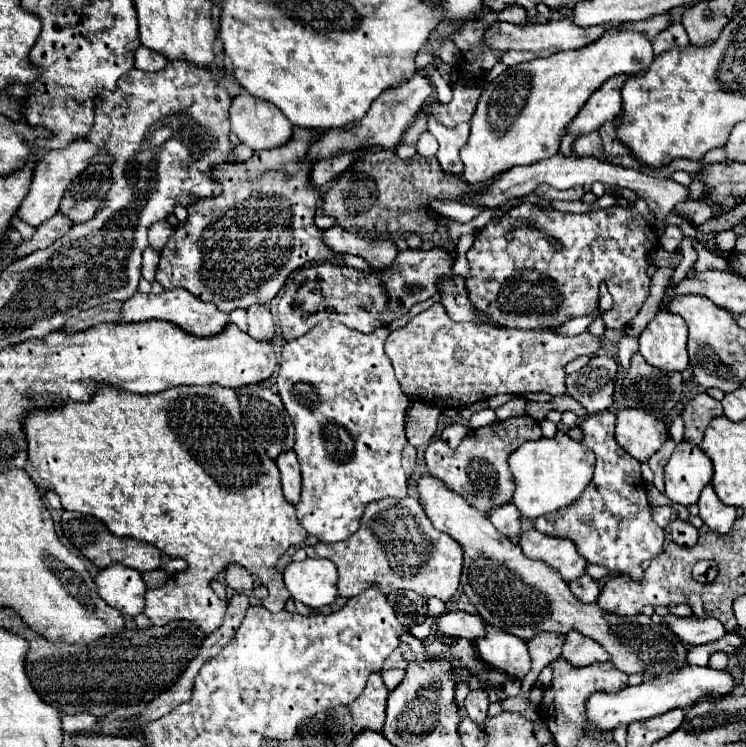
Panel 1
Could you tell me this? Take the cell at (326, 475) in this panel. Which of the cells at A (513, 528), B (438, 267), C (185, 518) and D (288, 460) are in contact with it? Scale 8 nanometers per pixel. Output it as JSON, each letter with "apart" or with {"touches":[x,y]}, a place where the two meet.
{"A":"apart","B":{"touches":[342,324]},"C":{"touches":[299,522]},"D":{"touches":[300,474]}}

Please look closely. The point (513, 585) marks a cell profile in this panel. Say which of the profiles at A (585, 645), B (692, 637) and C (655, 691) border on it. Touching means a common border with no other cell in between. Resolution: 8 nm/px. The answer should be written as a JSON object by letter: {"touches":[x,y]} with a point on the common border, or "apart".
{"A":{"touches":[592,640]},"B":{"touches":[678,637]},"C":{"touches":[666,674]}}

